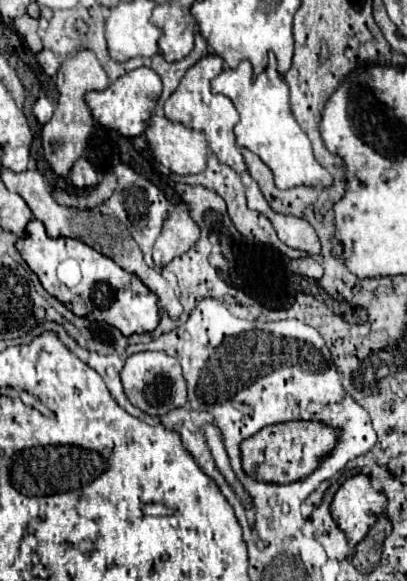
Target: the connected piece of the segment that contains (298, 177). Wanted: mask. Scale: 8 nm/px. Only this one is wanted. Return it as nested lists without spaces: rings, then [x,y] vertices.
[[[271,53],[271,78],[268,74],[260,74],[254,80],[252,64],[240,64],[238,68],[226,68],[212,80],[212,92],[228,96],[238,114],[240,120],[234,126],[236,144],[240,148],[248,148],[250,152],[258,154],[262,162],[274,172],[274,180],[278,188],[294,188],[294,186],[332,186],[332,176],[326,168],[322,168],[314,154],[310,140],[306,132],[298,126],[292,108],[290,108],[290,90],[286,84],[286,78],[278,74],[277,60]]]

